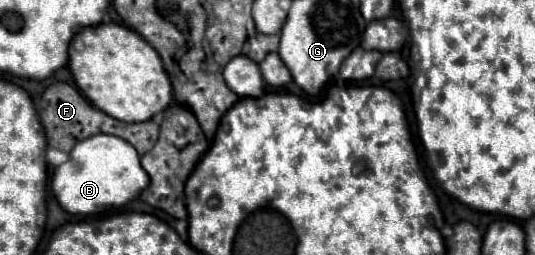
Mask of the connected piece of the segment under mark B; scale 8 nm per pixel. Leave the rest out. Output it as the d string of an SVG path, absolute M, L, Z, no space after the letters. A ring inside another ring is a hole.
M96 134L78 142L70 152L72 160L60 164L52 176L52 190L60 202L60 206L70 214L98 214L106 208L120 208L138 196L150 182L148 174L140 166L140 156L132 144L122 138ZM80 162L80 168L74 166Z

